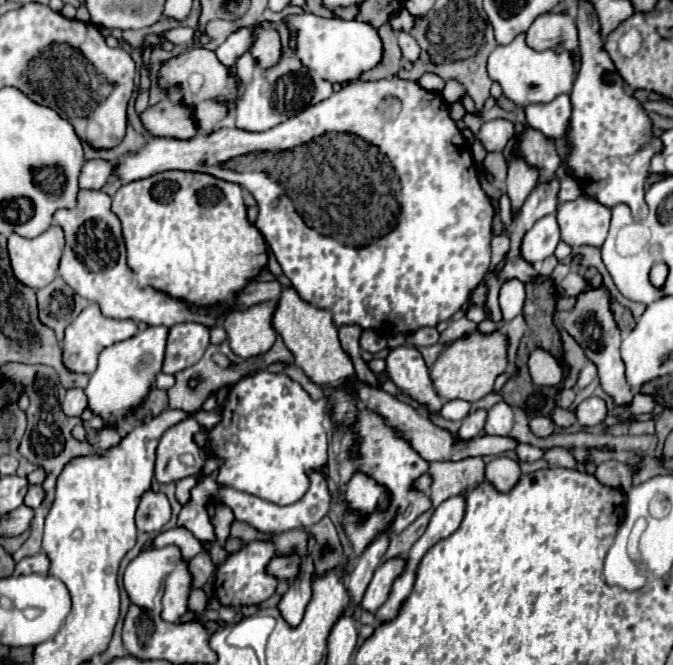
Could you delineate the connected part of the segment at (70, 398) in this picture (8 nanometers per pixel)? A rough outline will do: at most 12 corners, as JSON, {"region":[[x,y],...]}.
{"region":[[70,388],[62,402],[66,416],[80,416],[86,410],[82,388]]}

